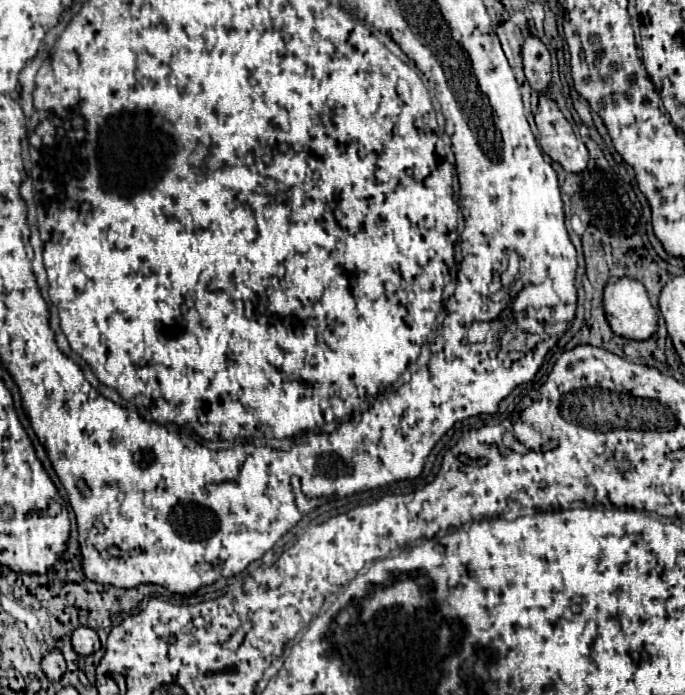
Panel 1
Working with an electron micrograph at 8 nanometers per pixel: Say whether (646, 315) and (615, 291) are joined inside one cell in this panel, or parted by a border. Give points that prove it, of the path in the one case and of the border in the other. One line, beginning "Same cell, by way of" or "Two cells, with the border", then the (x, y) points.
Same cell, by way of (635, 302)

